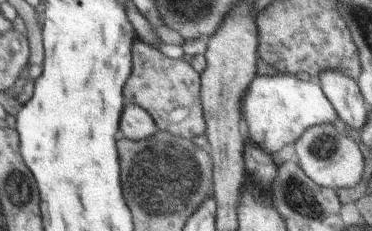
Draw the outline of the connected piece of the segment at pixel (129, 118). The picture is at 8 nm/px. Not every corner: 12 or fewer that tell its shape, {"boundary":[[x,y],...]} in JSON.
{"boundary":[[125,106],[123,136],[146,140],[159,130],[144,107]]}

